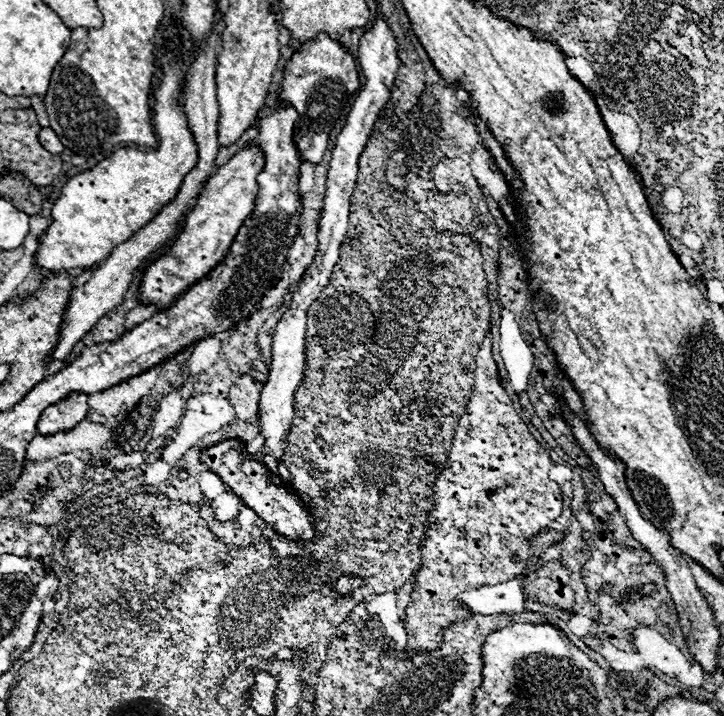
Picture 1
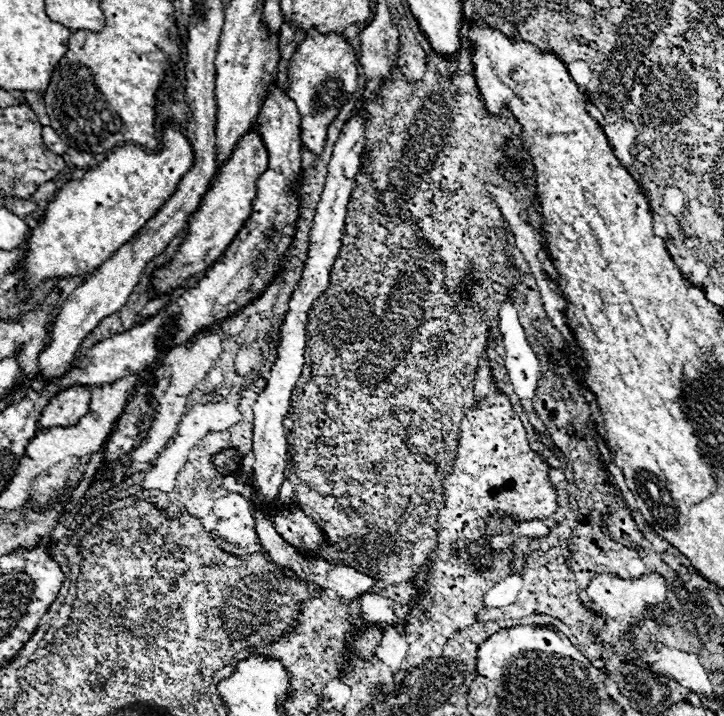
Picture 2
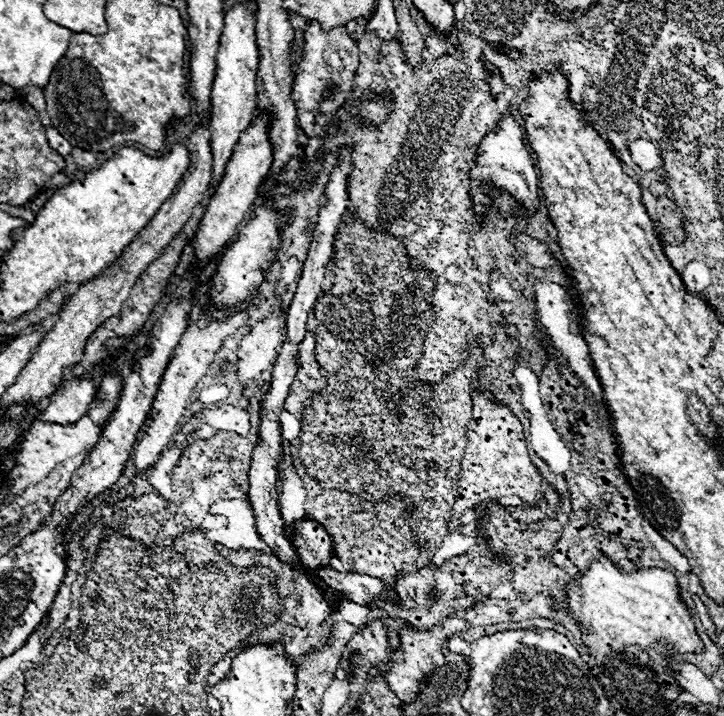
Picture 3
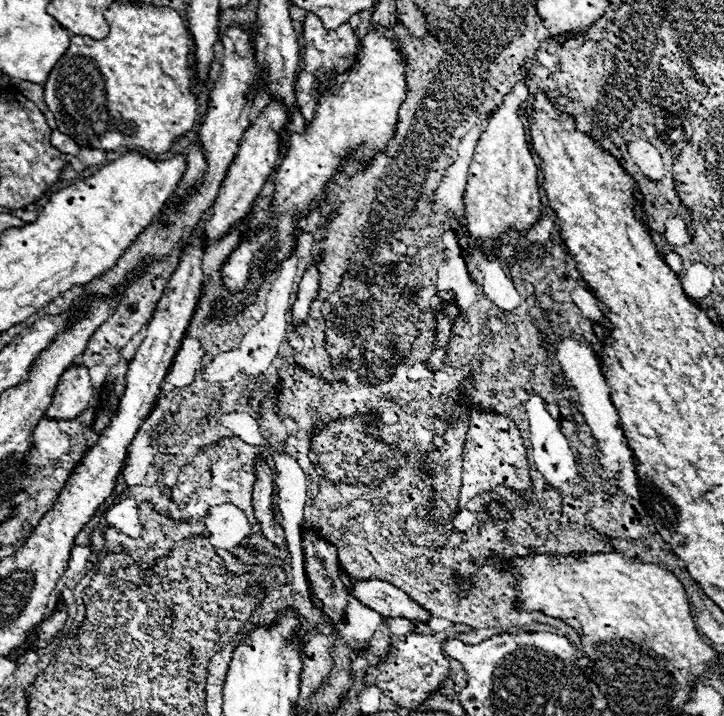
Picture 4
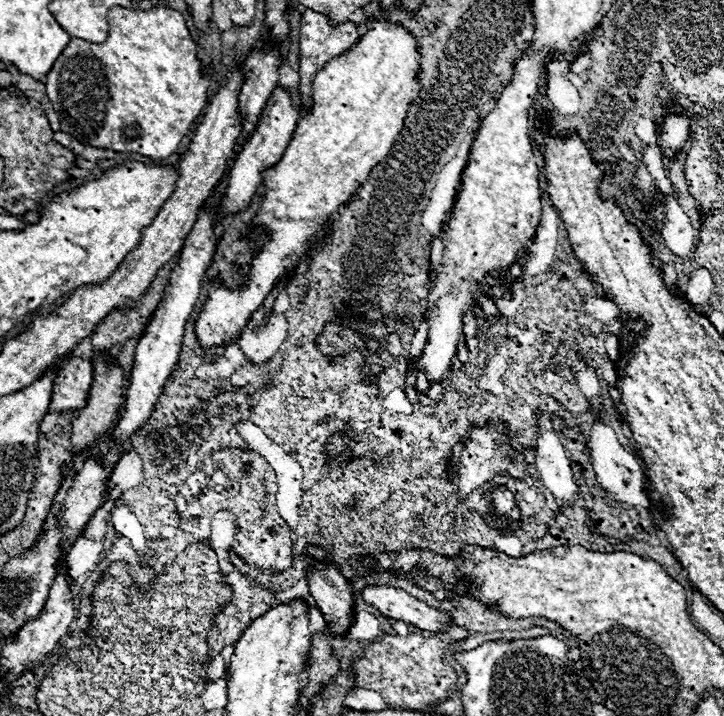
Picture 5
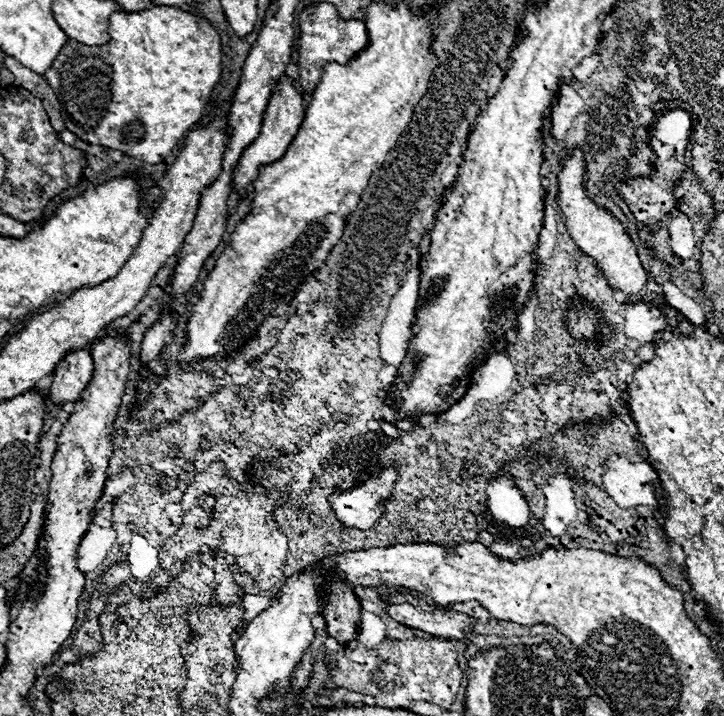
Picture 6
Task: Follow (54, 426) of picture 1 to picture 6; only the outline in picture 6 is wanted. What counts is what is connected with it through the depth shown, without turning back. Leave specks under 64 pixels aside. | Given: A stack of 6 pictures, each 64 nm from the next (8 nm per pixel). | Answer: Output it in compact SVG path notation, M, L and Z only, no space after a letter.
M86 348L72 350L60 364L54 368L52 386L50 386L50 400L54 404L62 402L76 402L82 390L88 386L92 378L94 362Z

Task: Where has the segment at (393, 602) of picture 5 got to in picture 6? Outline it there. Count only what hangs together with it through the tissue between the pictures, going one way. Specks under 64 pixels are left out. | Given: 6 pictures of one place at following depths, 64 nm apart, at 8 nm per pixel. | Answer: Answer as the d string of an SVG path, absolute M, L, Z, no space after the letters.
M394 594L390 600L392 604L386 608L388 614L408 628L428 632L436 638L464 640L466 644L470 644L470 638L474 636L472 626L476 624L476 620L472 620L470 616L464 616L460 612L446 612L442 608L432 608L408 594Z

